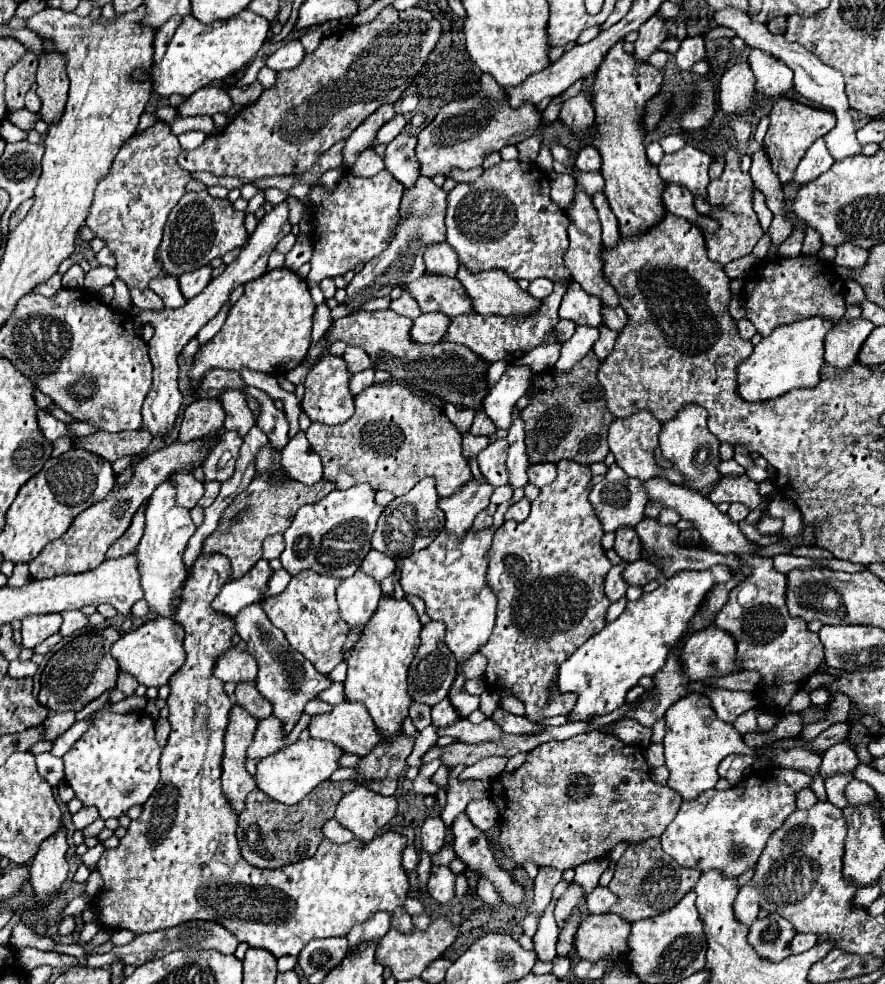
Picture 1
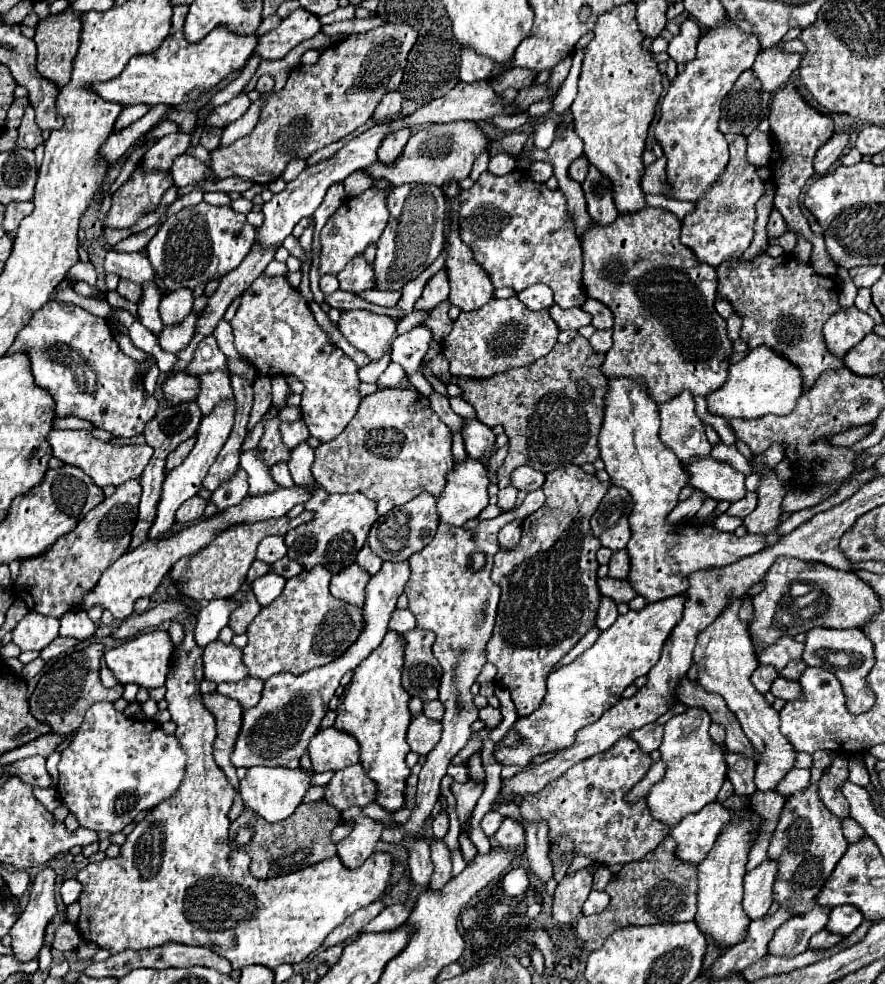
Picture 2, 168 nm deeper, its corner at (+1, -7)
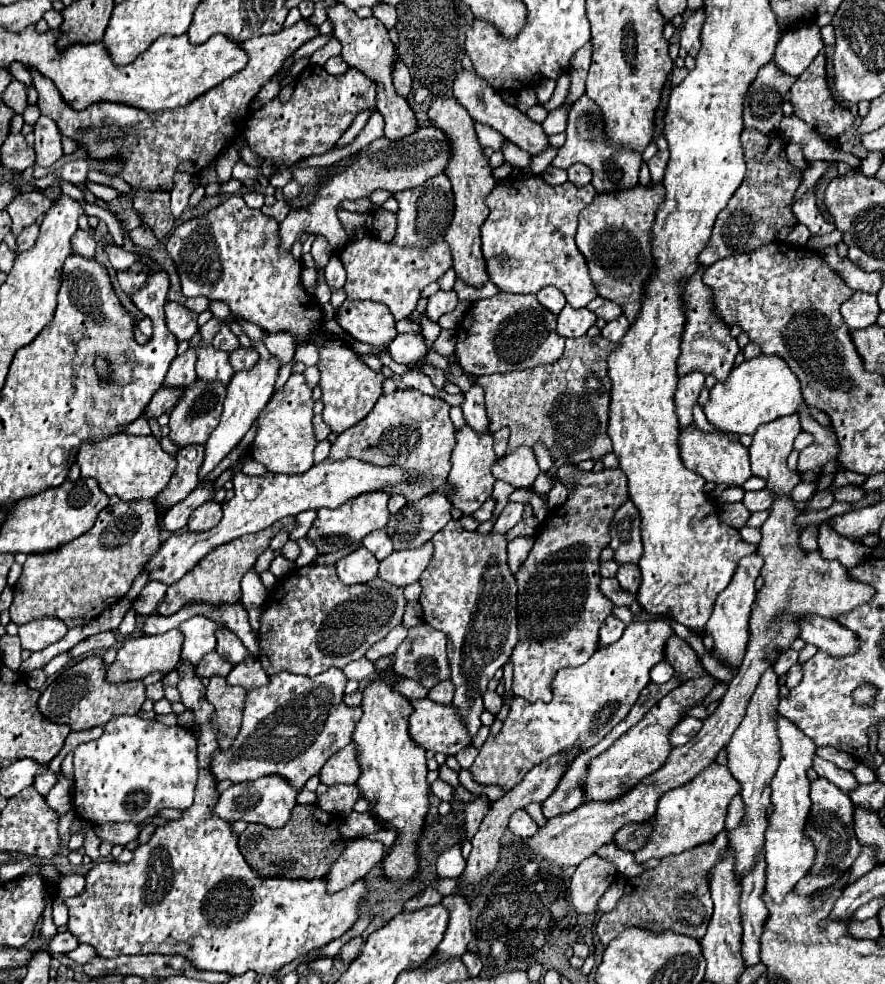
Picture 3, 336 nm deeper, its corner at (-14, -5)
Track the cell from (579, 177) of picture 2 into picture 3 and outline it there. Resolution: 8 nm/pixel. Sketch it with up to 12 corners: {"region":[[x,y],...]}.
{"region":[[573,164],[569,182],[585,186],[591,182],[591,168]]}

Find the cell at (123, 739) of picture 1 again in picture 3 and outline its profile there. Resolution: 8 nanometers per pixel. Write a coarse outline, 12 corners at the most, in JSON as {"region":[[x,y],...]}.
{"region":[[113,716],[75,748],[81,820],[193,804],[197,738]]}

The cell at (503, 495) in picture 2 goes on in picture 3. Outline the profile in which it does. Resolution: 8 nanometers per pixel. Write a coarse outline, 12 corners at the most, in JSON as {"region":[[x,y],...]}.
{"region":[[509,502],[493,532],[511,530],[521,520],[523,504]]}

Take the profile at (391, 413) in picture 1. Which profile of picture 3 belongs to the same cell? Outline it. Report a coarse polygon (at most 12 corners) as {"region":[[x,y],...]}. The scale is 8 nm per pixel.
{"region":[[413,388],[381,394],[329,460],[399,466],[415,502],[447,484],[451,406]]}

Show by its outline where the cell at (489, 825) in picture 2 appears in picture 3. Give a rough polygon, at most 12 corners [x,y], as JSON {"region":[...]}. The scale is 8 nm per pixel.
{"region":[[519,810],[509,820],[517,838],[531,838],[537,832],[535,820]]}

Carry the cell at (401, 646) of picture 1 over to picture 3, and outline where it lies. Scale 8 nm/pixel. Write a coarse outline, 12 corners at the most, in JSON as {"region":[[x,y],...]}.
{"region":[[393,668],[363,690],[357,786],[399,840],[387,878],[417,874],[425,750]]}

